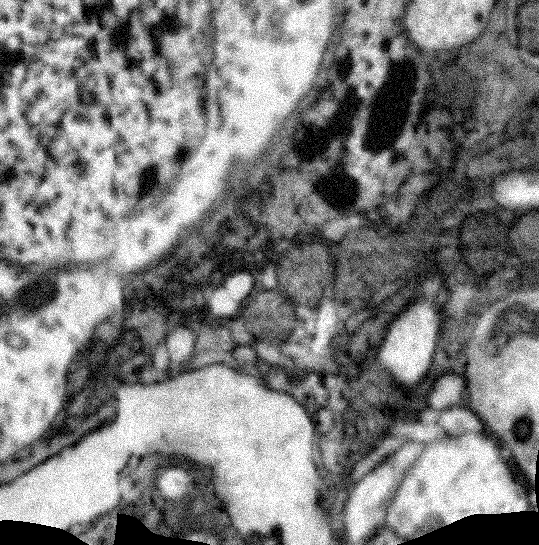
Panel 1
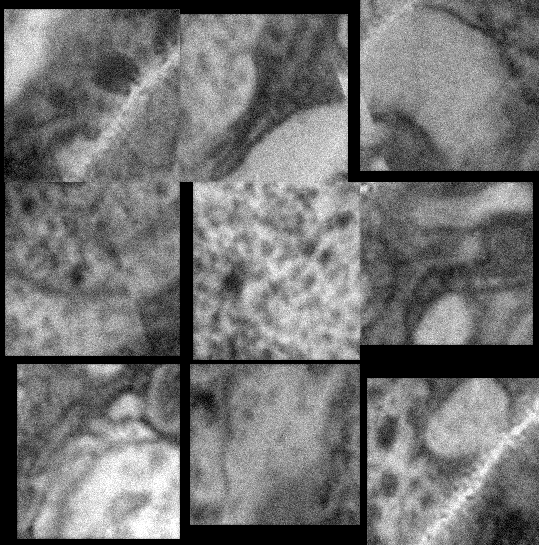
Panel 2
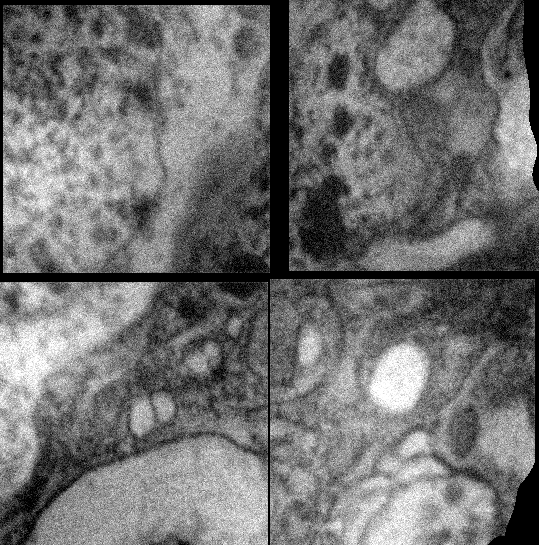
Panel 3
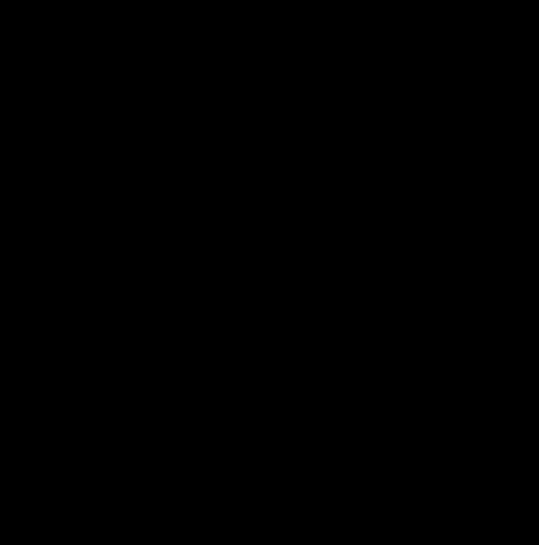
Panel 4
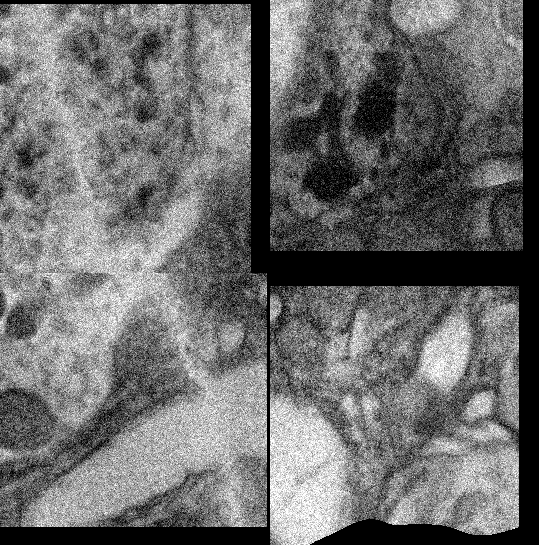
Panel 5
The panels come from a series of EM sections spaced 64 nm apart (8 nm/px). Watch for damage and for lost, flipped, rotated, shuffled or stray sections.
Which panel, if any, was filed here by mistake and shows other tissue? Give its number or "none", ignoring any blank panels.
none

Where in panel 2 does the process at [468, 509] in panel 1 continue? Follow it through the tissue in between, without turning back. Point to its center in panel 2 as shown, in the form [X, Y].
[172, 524]

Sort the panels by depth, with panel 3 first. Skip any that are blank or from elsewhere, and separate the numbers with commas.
3, 2, 5, 1

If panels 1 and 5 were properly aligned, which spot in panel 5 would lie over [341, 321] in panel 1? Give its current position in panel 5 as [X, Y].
[374, 342]

